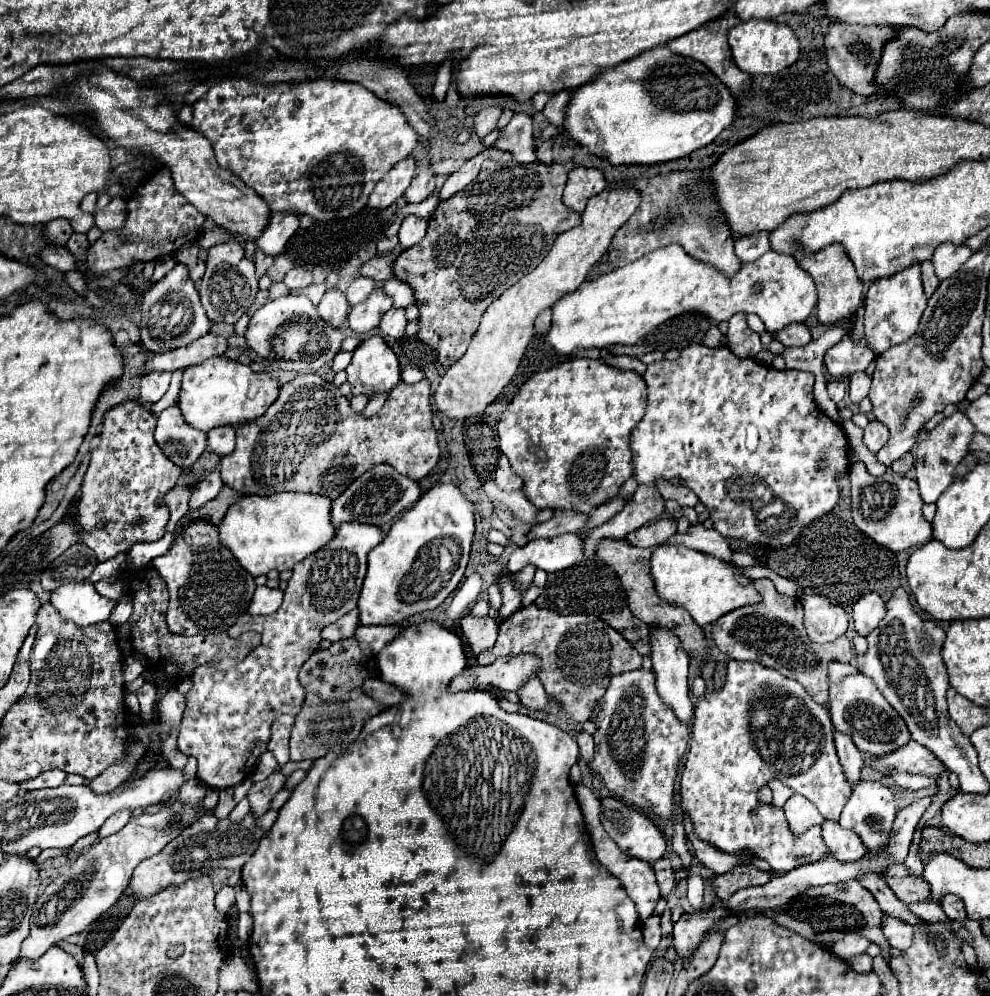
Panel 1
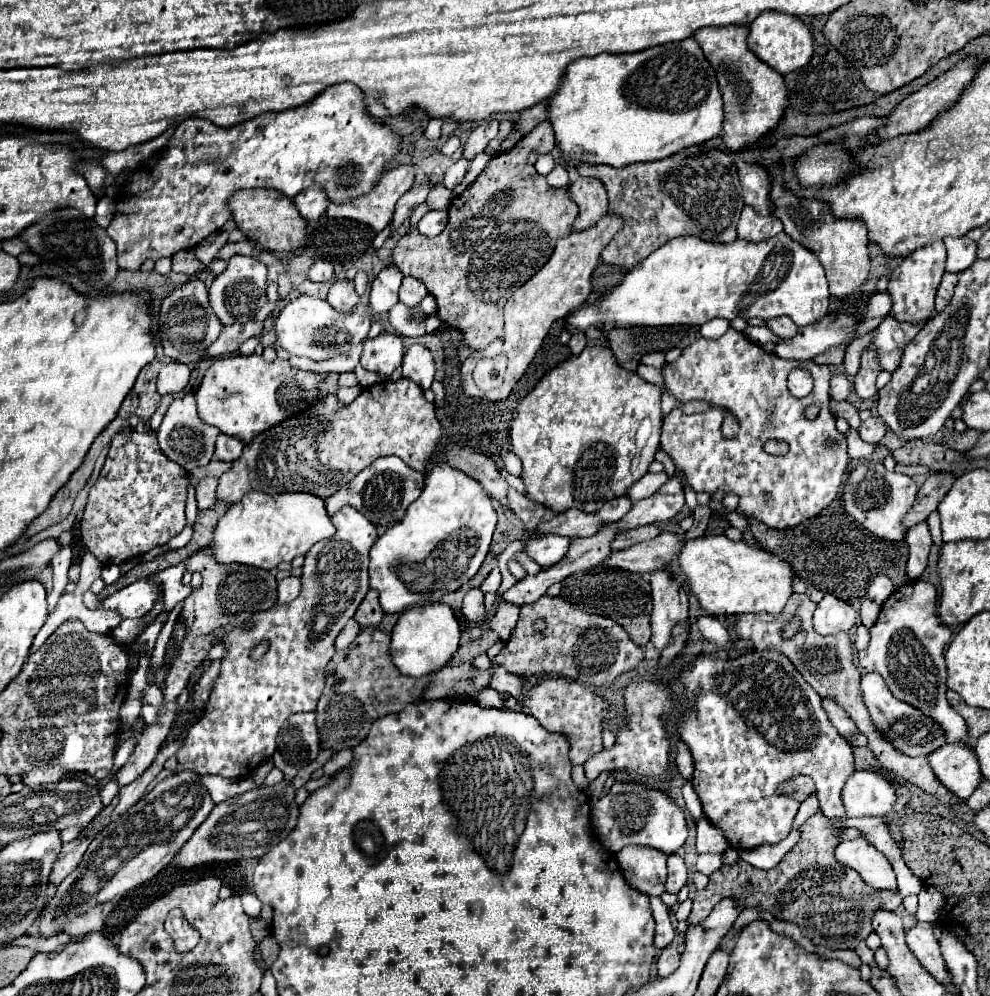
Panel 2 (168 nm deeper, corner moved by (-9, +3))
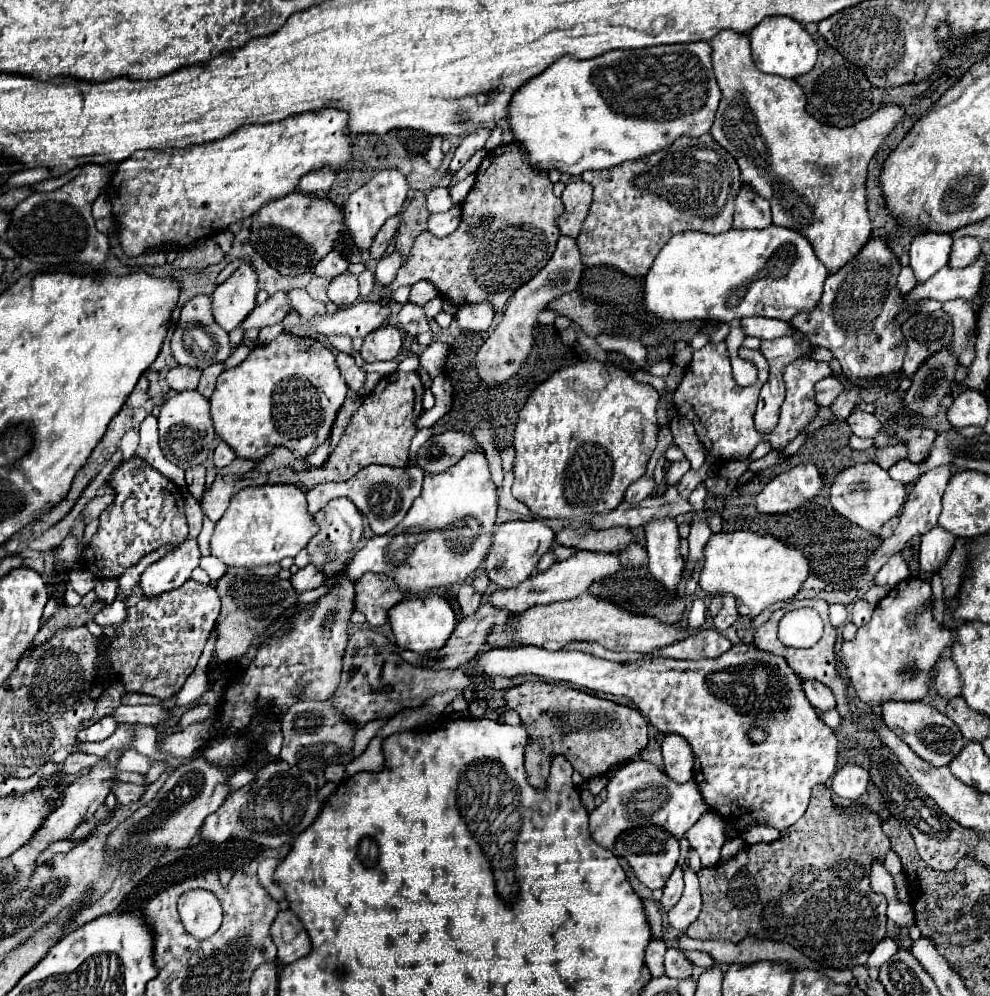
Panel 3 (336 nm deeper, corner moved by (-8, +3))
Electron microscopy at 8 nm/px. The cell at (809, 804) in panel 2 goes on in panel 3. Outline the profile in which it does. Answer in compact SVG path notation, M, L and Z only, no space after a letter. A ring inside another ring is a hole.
M747 826L743 834L739 834L745 844L757 844L757 842L775 842L781 837L781 832L771 826Z

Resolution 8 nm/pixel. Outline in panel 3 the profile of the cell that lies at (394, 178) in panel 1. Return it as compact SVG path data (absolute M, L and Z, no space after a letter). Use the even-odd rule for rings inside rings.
M381 170L363 188L359 188L357 192L353 192L349 196L347 204L343 206L343 214L345 214L347 230L351 232L351 238L359 248L367 250L371 246L375 234L385 224L385 220L395 216L403 208L403 202L407 198L407 190L409 190L407 180L399 170Z

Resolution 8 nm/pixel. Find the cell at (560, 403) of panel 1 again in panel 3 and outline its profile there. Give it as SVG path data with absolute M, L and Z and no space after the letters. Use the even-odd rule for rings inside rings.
M583 360L583 362L577 362L575 366L567 366L567 368L557 370L537 390L533 390L533 394L527 400L527 404L519 412L519 420L517 420L517 428L515 428L515 440L513 440L513 448L515 448L513 496L519 502L523 502L533 512L533 516L537 516L537 518L587 520L587 518L593 518L595 514L607 514L607 512L615 510L615 506L619 506L623 502L623 494L625 494L627 486L631 482L635 482L639 476L643 476L645 470L647 470L647 462L649 462L649 456L651 456L651 452L656 446L657 438L656 442L643 442L643 430L645 430L645 426L658 426L656 416L657 402L659 402L659 394L657 394L657 390L653 386L633 380L627 372L623 372L623 370L615 368L615 366L607 368L599 360Z

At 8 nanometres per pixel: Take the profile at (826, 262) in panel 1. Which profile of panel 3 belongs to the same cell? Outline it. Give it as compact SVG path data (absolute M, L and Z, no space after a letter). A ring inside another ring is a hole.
M723 30L719 32L711 42L713 46L713 70L715 70L715 76L717 76L717 82L719 82L719 88L721 88L721 104L717 108L717 116L715 116L715 122L711 126L711 136L737 160L739 164L739 170L741 170L741 178L743 182L749 182L763 198L767 198L771 202L771 212L773 212L773 224L777 226L785 226L785 228L791 228L799 234L803 234L805 238L809 238L809 242L813 244L813 250L817 254L817 258L829 268L829 272L837 272L845 262L849 262L853 256L859 254L859 250L863 248L863 244L869 240L869 234L871 234L871 224L869 224L869 216L867 216L867 168L869 168L869 162L873 158L873 154L877 152L877 148L881 146L881 142L885 140L885 136L895 128L895 124L901 120L903 116L903 108L901 106L895 106L895 104L889 104L889 106L883 106L879 108L877 112L873 112L869 118L849 126L849 128L835 128L835 126L827 126L827 124L821 124L817 122L809 112L807 112L807 100L805 100L805 94L803 94L803 88L795 82L795 80L787 80L787 78L781 78L781 76L773 76L773 74L765 74L761 70L755 68L753 64L753 58L751 58L751 50L749 50L749 38L747 34L737 34L737 32L731 32L731 30Z

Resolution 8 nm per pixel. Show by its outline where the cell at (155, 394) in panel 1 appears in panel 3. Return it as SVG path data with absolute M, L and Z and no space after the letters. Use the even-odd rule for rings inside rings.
M177 366L167 374L167 384L175 390L175 392L183 392L183 390L195 390L199 384L201 372L197 368L189 368L189 366Z

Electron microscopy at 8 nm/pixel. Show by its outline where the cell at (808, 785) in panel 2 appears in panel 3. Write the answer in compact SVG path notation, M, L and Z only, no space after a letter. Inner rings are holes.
M825 784L815 786L805 816L783 830L777 842L745 846L731 860L699 870L703 910L685 934L699 940L725 938L733 944L755 936L761 940L787 942L823 968L851 970L855 966L865 966L873 948L885 938L887 898L867 892L867 876L861 874L859 862L851 860L851 842L889 842L889 838L881 830L879 816L865 804L855 802L837 810L829 788Z

